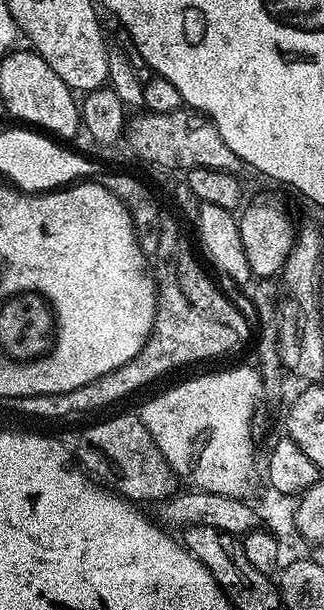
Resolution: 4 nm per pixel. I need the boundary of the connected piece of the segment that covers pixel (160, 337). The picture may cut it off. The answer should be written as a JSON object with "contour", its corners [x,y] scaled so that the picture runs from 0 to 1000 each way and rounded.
{"contour":[[[506,384],[494,389],[494,402],[475,416],[485,426],[475,438],[475,452],[488,461],[481,469],[481,520],[469,530],[469,546],[457,557],[426,574],[401,593],[340,607],[340,613],[315,613],[315,620],[290,620],[290,626],[265,626],[265,633],[241,633],[241,639],[182,643],[160,646],[160,656],[71,656],[49,649],[49,679],[71,682],[127,682],[136,689],[185,689],[194,682],[222,682],[231,675],[296,675],[327,672],[340,657],[361,649],[377,649],[404,636],[444,630],[469,621],[481,611],[506,610],[512,603],[556,597],[559,592],[602,590],[605,585],[648,584],[657,579],[691,577],[722,559],[722,549],[704,538],[679,536],[679,531],[645,530],[620,523],[568,497],[568,487],[556,485],[552,472],[543,472],[543,459],[534,459],[534,407],[543,397],[531,384]]]}

